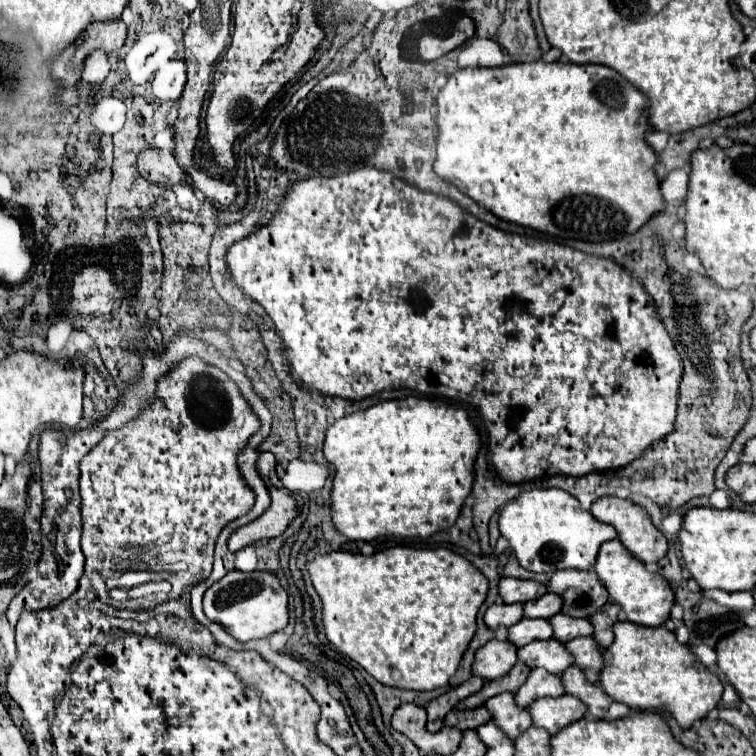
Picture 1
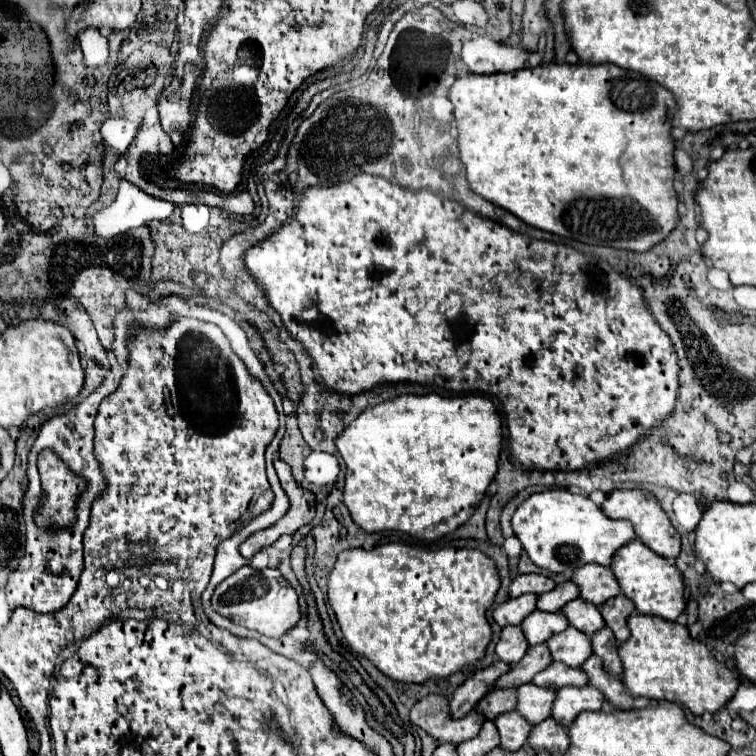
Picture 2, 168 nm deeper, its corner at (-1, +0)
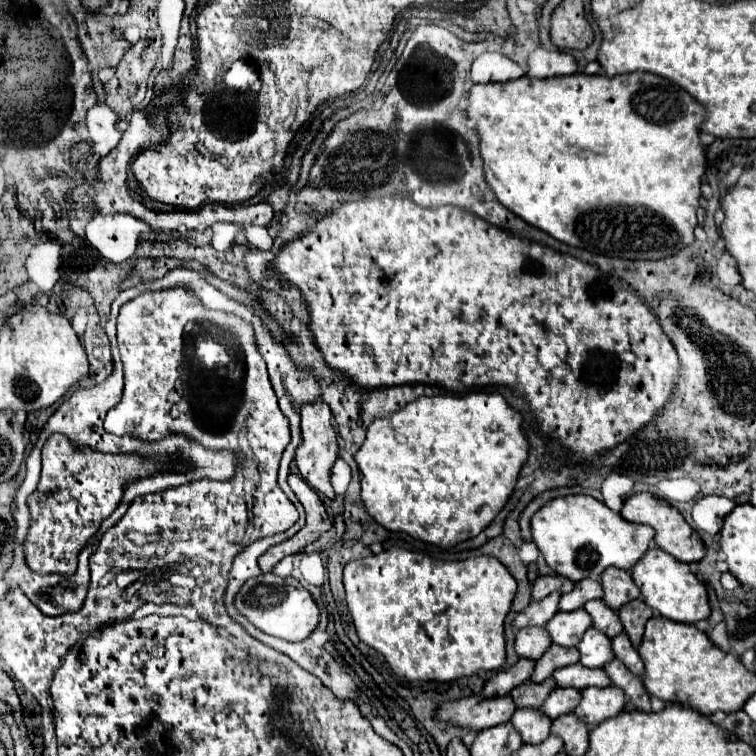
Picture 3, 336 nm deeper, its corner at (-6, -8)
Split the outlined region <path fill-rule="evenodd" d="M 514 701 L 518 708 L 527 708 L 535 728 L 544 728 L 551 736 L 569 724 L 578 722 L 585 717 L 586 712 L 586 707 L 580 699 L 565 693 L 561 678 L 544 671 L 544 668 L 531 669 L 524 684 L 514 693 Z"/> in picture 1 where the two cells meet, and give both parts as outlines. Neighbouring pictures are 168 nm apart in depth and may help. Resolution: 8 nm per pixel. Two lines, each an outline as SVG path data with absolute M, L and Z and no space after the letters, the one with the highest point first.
M535 668L531 669L524 684L514 693L514 701L518 708L527 708L535 700L555 698L564 693L559 676L544 671L544 668Z
M564 695L535 700L527 707L535 728L544 728L554 736L562 728L585 717L584 703L575 697Z

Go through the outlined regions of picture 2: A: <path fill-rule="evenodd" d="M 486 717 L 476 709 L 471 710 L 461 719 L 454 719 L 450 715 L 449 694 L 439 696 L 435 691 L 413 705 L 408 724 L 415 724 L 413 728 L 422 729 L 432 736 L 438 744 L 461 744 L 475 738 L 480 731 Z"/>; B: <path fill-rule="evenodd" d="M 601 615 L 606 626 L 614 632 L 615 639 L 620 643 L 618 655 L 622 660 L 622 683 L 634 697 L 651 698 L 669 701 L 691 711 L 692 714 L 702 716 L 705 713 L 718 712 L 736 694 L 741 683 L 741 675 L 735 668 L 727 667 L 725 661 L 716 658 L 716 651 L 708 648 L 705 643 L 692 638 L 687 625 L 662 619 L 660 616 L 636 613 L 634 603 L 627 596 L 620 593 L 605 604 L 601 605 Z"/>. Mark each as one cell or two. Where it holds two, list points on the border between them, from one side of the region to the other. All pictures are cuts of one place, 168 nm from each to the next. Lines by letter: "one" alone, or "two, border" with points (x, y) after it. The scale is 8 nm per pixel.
A: one
B: two, border (634, 611), (626, 619), (629, 636), (624, 642), (620, 643)

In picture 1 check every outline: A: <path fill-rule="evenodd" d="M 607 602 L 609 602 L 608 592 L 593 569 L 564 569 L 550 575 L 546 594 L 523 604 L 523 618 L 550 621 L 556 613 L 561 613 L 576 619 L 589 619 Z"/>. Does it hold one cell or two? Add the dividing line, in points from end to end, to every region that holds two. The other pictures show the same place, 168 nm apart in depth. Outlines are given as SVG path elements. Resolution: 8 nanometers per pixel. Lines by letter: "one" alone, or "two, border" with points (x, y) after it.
A: two, border (547, 592), (554, 592), (561, 599), (561, 612)

